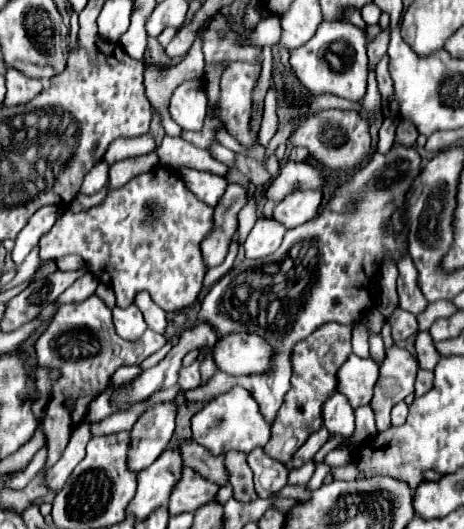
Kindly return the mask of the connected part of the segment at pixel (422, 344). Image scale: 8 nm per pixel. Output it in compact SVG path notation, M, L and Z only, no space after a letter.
M418 332L416 336L416 358L420 362L420 368L434 371L436 364L440 362L440 354L432 342L432 336L426 332Z

